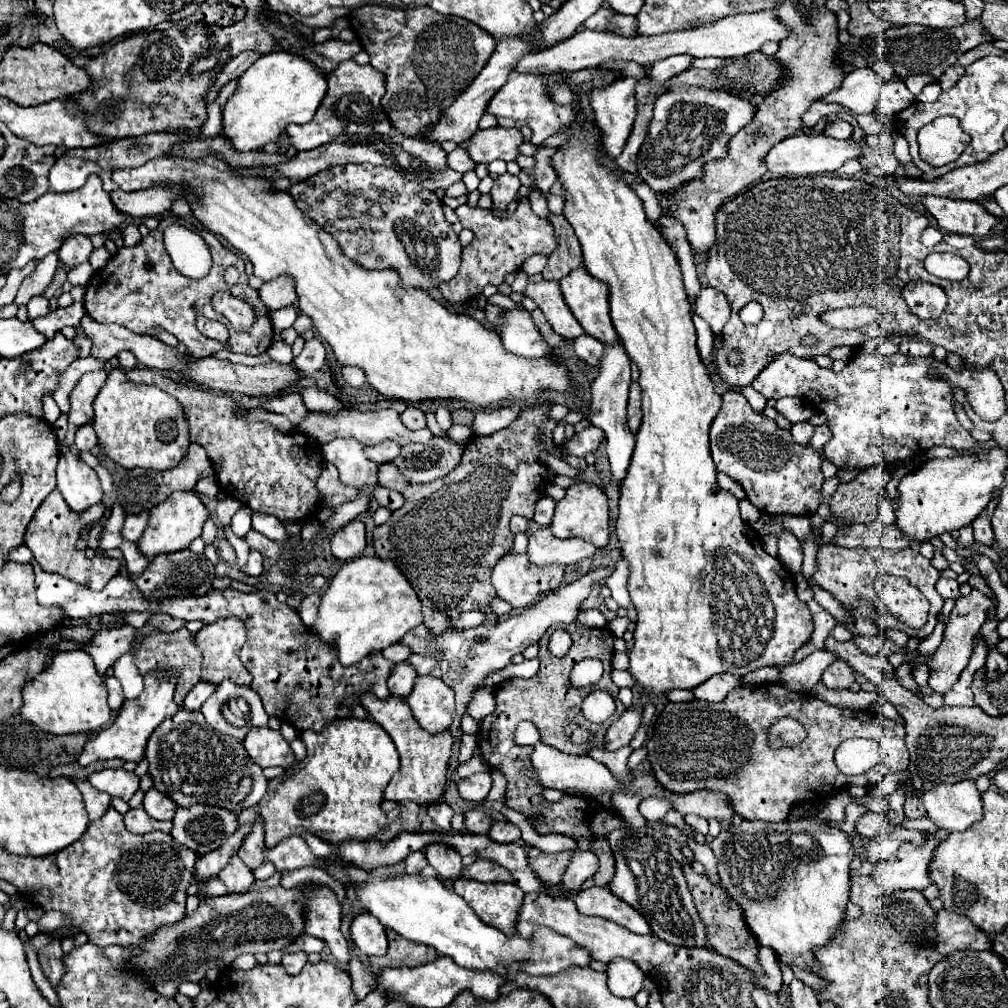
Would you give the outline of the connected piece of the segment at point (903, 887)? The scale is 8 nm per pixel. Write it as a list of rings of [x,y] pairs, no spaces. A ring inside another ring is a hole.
[[[926,833],[926,845],[902,845],[890,859],[876,865],[874,877],[886,897],[894,897],[902,891],[922,891],[930,885],[928,879],[928,863],[932,859],[932,851],[940,843],[938,835]]]

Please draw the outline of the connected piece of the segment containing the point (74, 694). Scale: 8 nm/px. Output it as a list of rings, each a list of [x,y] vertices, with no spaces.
[[[60,651],[54,655],[52,665],[26,683],[22,717],[36,723],[42,731],[54,735],[88,733],[106,725],[112,717],[108,693],[102,677],[98,675],[92,657],[86,651]]]

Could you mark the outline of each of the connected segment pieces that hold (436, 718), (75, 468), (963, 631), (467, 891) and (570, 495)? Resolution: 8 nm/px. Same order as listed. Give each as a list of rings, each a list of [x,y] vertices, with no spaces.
[[[418,677],[408,705],[420,727],[432,735],[448,731],[454,719],[454,693],[436,677]]]
[[[66,449],[60,453],[58,489],[74,511],[86,511],[90,505],[102,501],[98,475],[78,457],[74,449]]]
[[[972,591],[966,597],[956,599],[956,605],[948,617],[948,625],[944,629],[944,639],[940,643],[940,647],[934,651],[934,655],[930,659],[926,659],[926,665],[930,669],[930,679],[928,679],[928,687],[936,693],[946,693],[952,689],[952,685],[958,681],[960,673],[966,669],[968,659],[972,655],[972,647],[974,647],[974,635],[976,631],[986,623],[986,611],[994,605],[992,599],[988,599],[986,595],[982,595],[980,591]]]
[[[456,879],[454,891],[474,909],[474,913],[488,925],[516,935],[516,917],[520,917],[520,903],[524,893],[514,883],[478,883]]]
[[[578,481],[566,489],[566,497],[556,503],[554,517],[550,523],[554,537],[570,539],[580,537],[584,541],[592,541],[596,547],[608,545],[608,499],[600,487],[594,483]]]

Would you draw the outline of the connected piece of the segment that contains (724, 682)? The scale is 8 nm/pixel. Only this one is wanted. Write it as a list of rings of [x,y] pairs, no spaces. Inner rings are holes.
[[[720,673],[710,677],[708,681],[704,681],[702,685],[698,685],[692,693],[696,695],[696,699],[704,699],[704,701],[722,701],[732,689],[740,687],[742,679],[730,675],[730,673]]]

